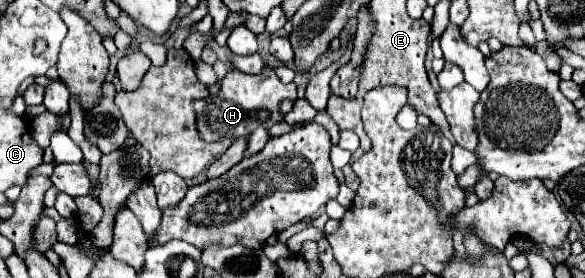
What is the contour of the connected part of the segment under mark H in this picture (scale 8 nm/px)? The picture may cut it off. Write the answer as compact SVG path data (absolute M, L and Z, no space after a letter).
M264 68L256 76L230 70L216 94L194 102L198 130L206 142L216 142L222 138L232 138L232 140L246 138L258 126L270 128L284 120L284 114L280 112L282 100L296 102L296 86L292 82L290 84L280 82L280 78L274 74L272 68Z

